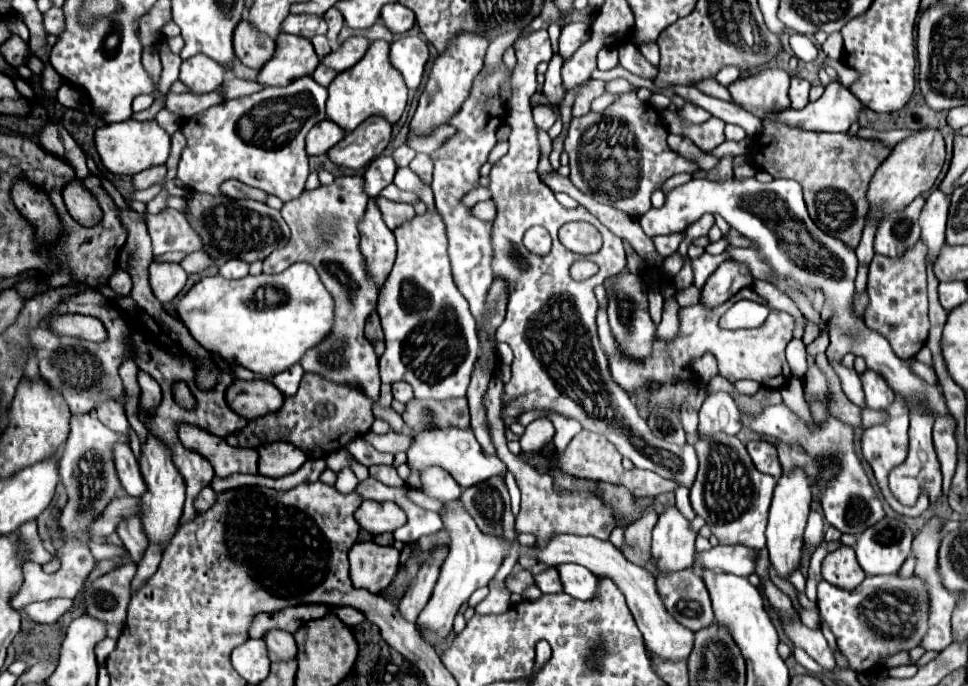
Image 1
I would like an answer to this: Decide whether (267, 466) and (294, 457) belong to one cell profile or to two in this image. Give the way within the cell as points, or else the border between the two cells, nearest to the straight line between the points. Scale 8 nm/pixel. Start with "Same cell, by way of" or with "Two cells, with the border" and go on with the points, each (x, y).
Same cell, by way of (280, 464)

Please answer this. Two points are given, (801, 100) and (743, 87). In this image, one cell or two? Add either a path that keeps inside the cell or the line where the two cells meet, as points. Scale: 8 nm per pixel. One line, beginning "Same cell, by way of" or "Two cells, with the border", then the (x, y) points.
Two cells, with the border (791, 107), (788, 92), (792, 74)

